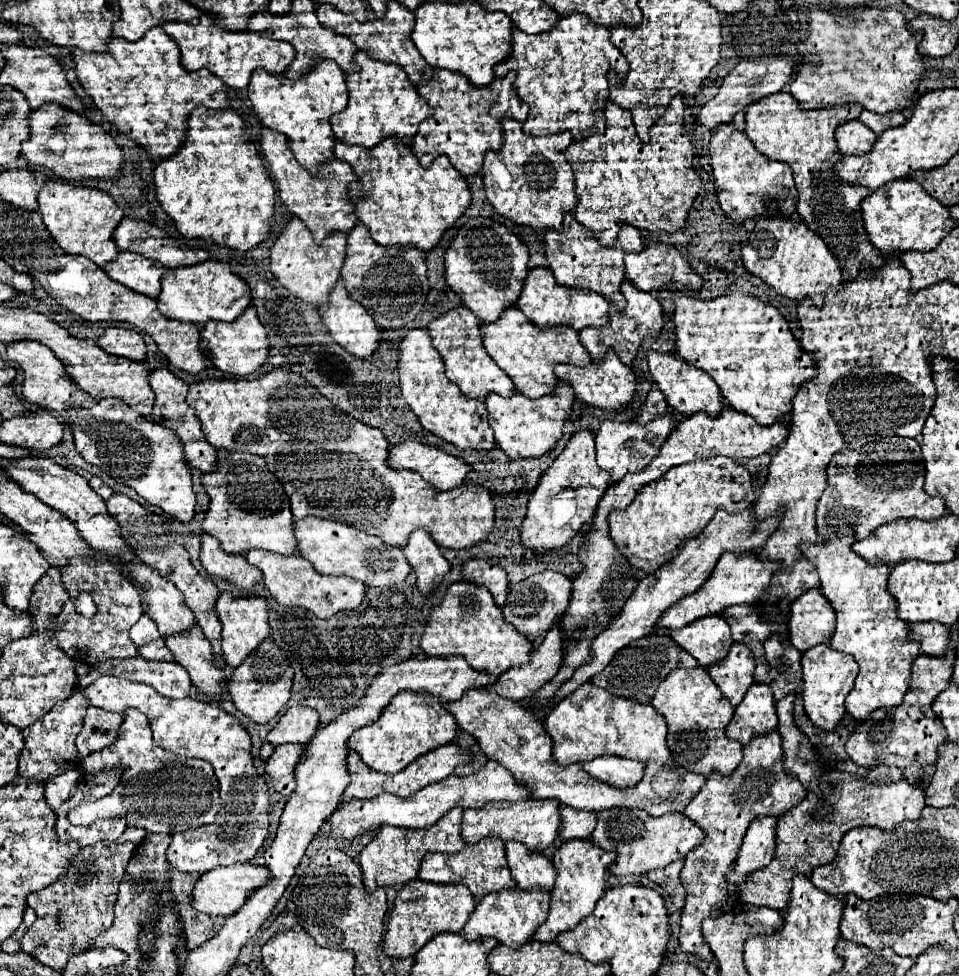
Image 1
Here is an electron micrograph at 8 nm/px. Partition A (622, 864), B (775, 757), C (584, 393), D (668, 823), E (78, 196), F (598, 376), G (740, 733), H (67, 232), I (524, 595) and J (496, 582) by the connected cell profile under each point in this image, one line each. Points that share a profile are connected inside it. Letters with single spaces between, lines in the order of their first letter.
A D
B
C F
E H
G
I
J

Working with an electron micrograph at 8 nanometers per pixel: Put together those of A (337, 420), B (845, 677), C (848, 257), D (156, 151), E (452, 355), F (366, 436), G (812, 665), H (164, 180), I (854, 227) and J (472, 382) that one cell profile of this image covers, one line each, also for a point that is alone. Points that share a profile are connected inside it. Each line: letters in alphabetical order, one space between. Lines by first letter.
A F
B G
C I
D
E J
H

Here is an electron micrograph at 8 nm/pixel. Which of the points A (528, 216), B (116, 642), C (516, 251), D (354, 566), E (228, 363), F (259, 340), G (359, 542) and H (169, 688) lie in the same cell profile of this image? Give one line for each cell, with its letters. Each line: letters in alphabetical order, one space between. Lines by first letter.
A
B
C
D G
E F
H

